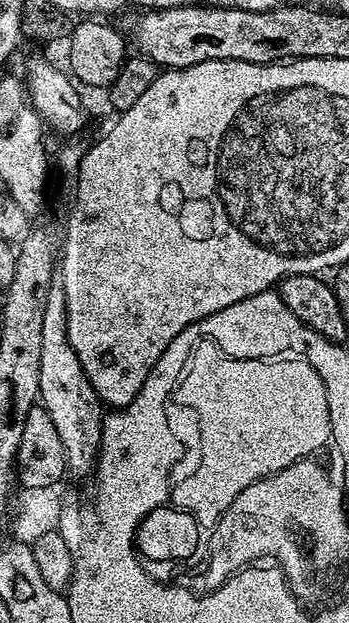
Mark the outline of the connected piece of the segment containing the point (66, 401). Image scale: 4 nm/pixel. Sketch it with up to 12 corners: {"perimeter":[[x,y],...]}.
{"perimeter":[[65,288],[43,314],[37,395],[68,475],[92,477],[103,405],[69,341]]}

